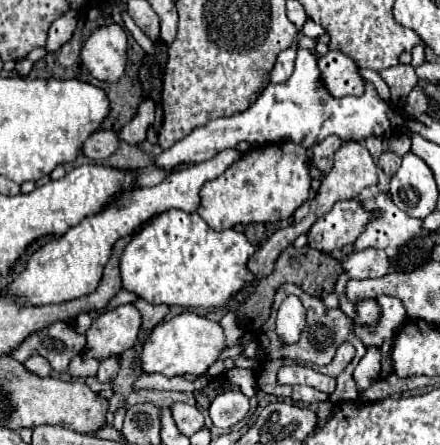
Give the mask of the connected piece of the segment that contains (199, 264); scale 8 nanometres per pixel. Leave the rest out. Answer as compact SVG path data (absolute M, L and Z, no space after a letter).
M171 209L157 215L125 247L121 255L123 289L137 293L153 305L221 307L255 281L255 275L247 269L247 261L255 251L257 245L249 243L243 233L235 229L217 233L197 213Z

